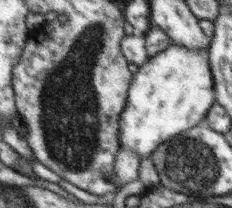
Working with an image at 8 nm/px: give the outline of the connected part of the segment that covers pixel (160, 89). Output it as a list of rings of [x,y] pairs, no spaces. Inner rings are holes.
[[[171,44],[167,49],[150,57],[138,66],[137,79],[133,79],[133,91],[128,91],[129,111],[125,111],[125,149],[137,152],[139,158],[150,158],[161,146],[183,134],[185,130],[202,125],[211,107],[216,103],[215,79],[207,49],[191,49]]]

